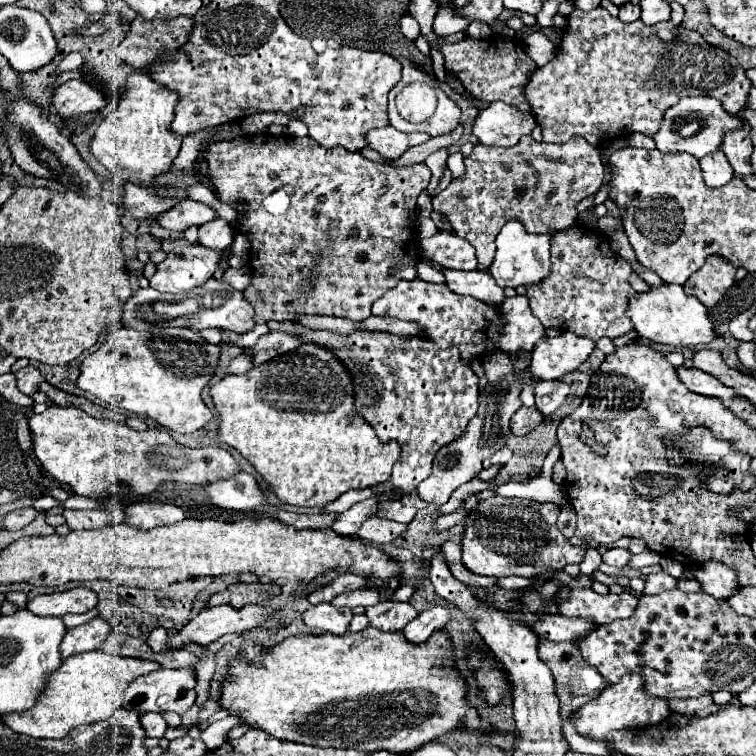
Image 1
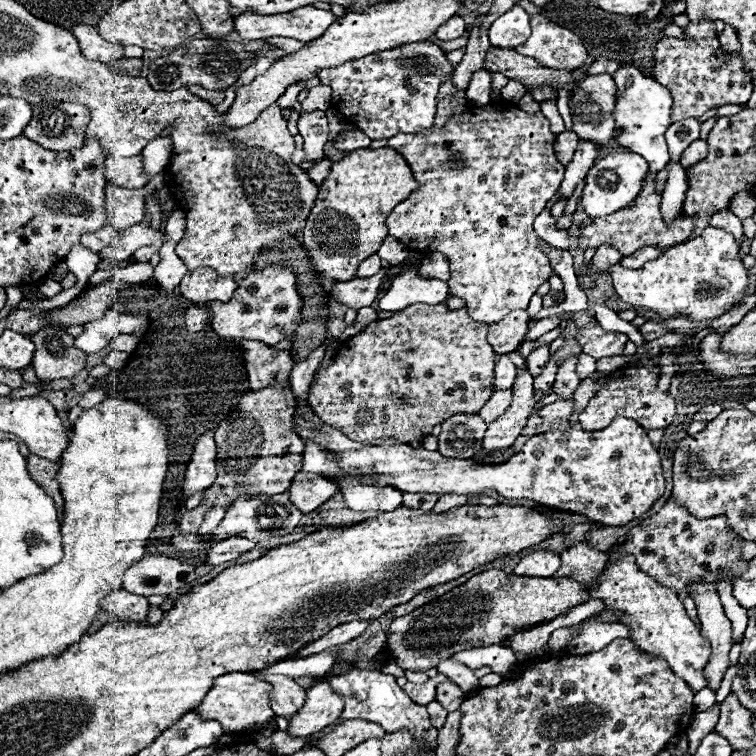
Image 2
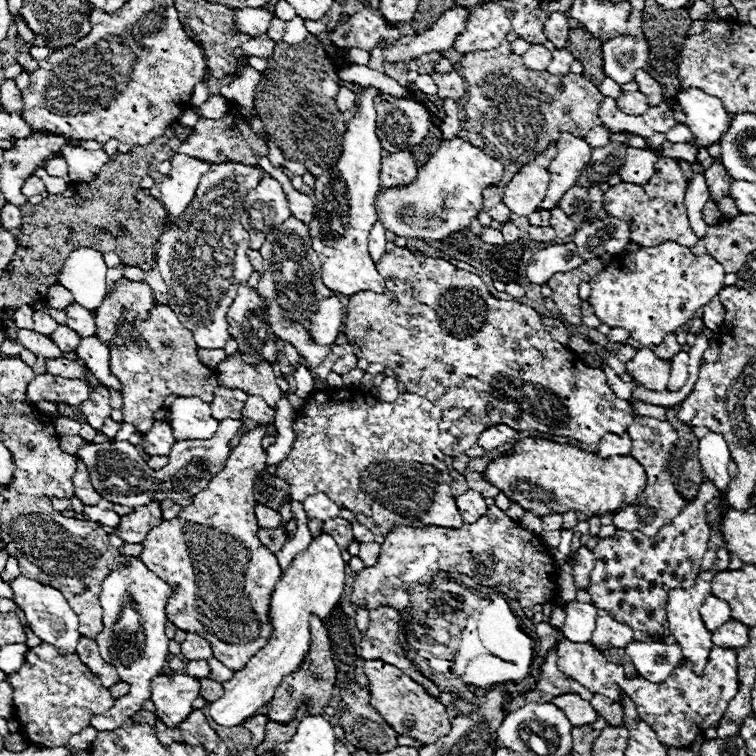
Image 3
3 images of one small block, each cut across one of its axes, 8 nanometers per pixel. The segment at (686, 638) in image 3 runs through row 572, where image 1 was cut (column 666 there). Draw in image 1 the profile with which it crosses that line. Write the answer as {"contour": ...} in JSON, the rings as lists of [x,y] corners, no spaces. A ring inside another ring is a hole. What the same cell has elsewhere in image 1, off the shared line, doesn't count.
{"contour":[[[626,674],[620,678],[618,684],[608,684],[604,692],[600,692],[594,700],[586,702],[574,716],[572,724],[576,726],[578,734],[590,740],[604,740],[608,732],[622,732],[622,730],[638,730],[646,728],[648,724],[658,724],[664,720],[664,716],[670,714],[668,700],[648,696],[644,690],[646,680],[640,674]]]}

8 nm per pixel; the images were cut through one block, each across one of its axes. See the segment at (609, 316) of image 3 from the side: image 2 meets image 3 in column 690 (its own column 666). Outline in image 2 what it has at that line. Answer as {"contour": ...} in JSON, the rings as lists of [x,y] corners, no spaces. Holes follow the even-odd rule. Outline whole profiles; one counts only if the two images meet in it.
{"contour":[[[708,226],[698,238],[668,248],[662,256],[656,260],[646,262],[640,270],[630,270],[620,264],[614,264],[608,268],[608,274],[612,276],[612,284],[616,294],[622,302],[638,308],[650,308],[662,318],[670,318],[676,314],[686,314],[690,320],[706,320],[706,318],[718,318],[724,312],[728,312],[736,302],[740,302],[746,296],[748,288],[748,270],[742,266],[742,260],[738,258],[738,244],[732,238],[732,234],[724,232],[722,228]]]}

